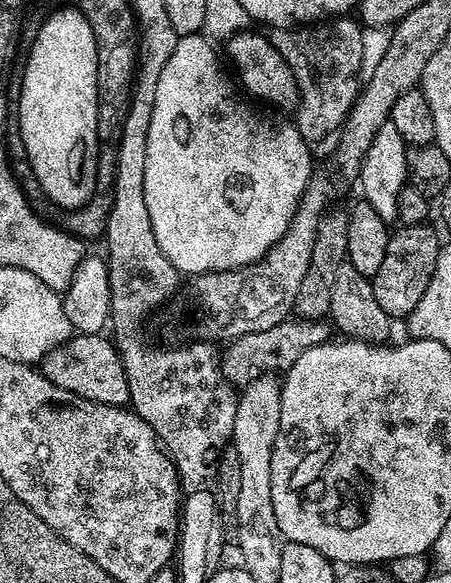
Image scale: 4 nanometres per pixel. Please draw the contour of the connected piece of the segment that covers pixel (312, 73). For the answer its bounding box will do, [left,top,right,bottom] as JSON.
[268,16,363,144]

